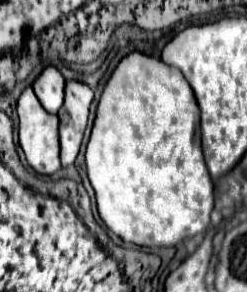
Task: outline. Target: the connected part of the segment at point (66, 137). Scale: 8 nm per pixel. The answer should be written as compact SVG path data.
M80 81L66 83L66 99L62 109L58 111L62 167L74 165L74 159L78 157L92 99L94 99L94 93L86 83L80 83Z

